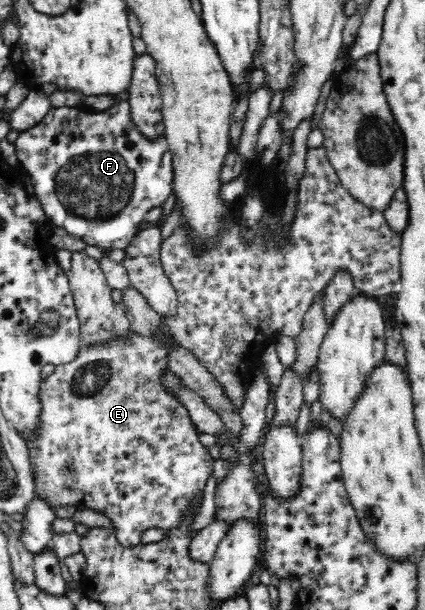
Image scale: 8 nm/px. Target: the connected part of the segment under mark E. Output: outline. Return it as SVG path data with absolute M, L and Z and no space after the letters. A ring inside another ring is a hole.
M323 146L317 148L317 150L308 150L306 153L305 172L303 172L303 176L296 188L292 219L290 220L291 222L287 222L287 234L282 237L282 243L279 245L280 232L278 231L282 222L279 219L279 211L281 211L283 202L285 202L286 187L279 188L275 184L277 184L277 180L283 176L284 172L285 165L281 165L281 161L277 158L271 161L269 166L262 164L261 152L258 152L255 148L254 161L250 162L249 166L249 188L246 189L245 193L237 196L235 202L229 202L225 206L225 214L220 218L222 232L218 233L218 236L213 237L212 240L205 240L204 243L197 244L192 238L192 226L187 220L183 220L183 223L179 224L171 232L171 236L165 238L161 246L161 260L167 277L171 279L171 283L175 287L178 301L177 308L173 313L160 315L157 331L151 331L148 335L141 335L140 332L134 331L133 328L129 327L128 331L120 332L120 335L113 336L108 341L97 341L93 344L81 345L77 356L72 361L55 365L53 374L45 378L45 380L41 380L40 399L41 405L43 405L43 410L41 410L41 432L37 442L32 443L29 454L34 474L34 492L45 494L55 504L56 508L74 506L77 509L87 508L106 514L107 518L111 520L117 539L127 547L141 542L140 536L142 532L149 528L161 528L164 530L181 528L181 524L187 522L189 515L192 515L193 512L198 512L201 506L199 506L197 500L201 499L209 478L214 476L214 458L207 452L207 446L199 440L199 429L195 426L187 407L179 399L179 395L175 391L167 389L167 385L165 385L166 373L171 372L169 368L169 352L173 352L173 348L184 348L186 351L189 351L189 354L204 368L205 372L209 373L214 382L222 388L222 393L230 402L232 408L235 411L240 411L243 408L243 404L245 404L248 387L255 382L256 376L259 375L258 371L261 370L261 355L264 354L265 348L277 344L277 340L281 336L296 338L301 334L302 320L314 294L324 290L329 279L339 267L347 267L351 271L353 284L358 292L379 298L383 295L391 294L399 287L401 281L400 254L402 234L393 231L393 228L388 224L388 220L385 219L385 215L381 211L366 207L362 202L355 200L341 186L336 170L327 160L327 154L325 154ZM250 195L256 195L260 199L262 211L255 226L244 227L246 222L241 214L244 212L245 200ZM249 232L254 232L254 236L249 237Z

